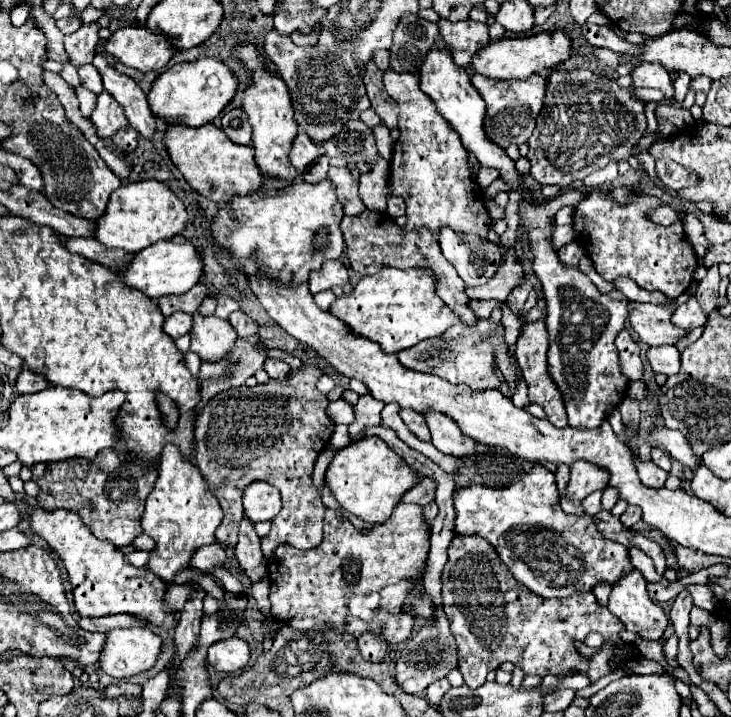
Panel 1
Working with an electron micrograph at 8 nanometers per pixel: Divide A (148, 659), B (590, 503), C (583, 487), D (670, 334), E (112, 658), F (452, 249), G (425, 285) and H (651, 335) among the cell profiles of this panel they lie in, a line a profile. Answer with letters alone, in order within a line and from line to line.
A E
B
C
D H
F
G

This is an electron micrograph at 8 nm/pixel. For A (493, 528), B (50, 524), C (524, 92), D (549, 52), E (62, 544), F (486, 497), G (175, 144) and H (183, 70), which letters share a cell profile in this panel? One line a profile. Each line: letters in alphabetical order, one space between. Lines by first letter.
A F
B E
C
D
G
H

